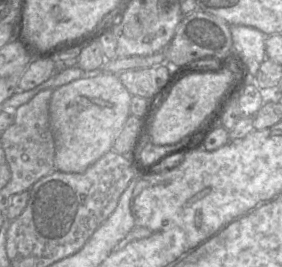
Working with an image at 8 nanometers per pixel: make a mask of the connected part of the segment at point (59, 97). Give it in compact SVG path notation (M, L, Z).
M101 70L85 72L84 77L55 88L49 103L55 170L83 173L112 150L116 137L131 115L131 98L118 74Z

